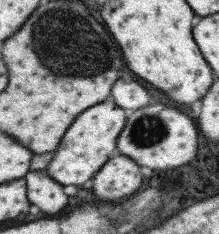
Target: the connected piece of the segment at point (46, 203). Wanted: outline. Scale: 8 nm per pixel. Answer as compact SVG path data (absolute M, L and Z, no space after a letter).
M30 171L26 177L26 197L32 205L42 209L42 213L54 215L66 207L68 197L62 193L60 183L48 179L44 171Z

